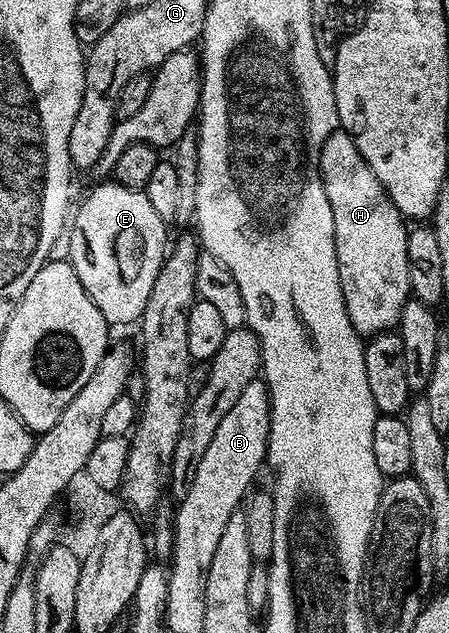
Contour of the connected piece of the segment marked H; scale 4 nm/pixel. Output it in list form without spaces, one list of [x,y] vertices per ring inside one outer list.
[[[338,128],[322,144],[320,175],[334,212],[334,248],[338,256],[338,280],[346,300],[350,324],[361,336],[385,334],[399,327],[402,308],[408,303],[410,268],[406,264],[406,240],[409,227],[382,188],[378,176],[370,172],[370,164],[362,160],[362,152],[342,128]]]

